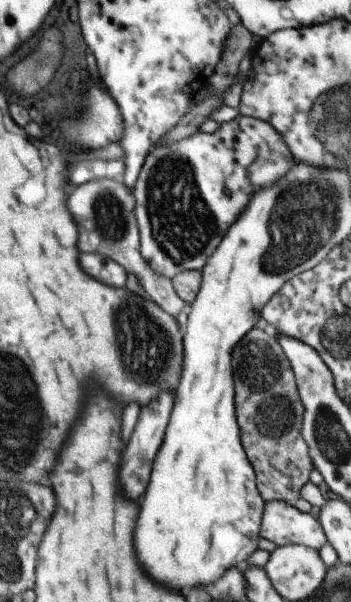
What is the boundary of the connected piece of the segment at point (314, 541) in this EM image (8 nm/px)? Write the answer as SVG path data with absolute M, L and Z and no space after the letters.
M283 500L264 502L260 537L273 541L277 547L301 544L316 550L321 549L328 542L319 520L315 520L310 514L299 511L294 505Z

